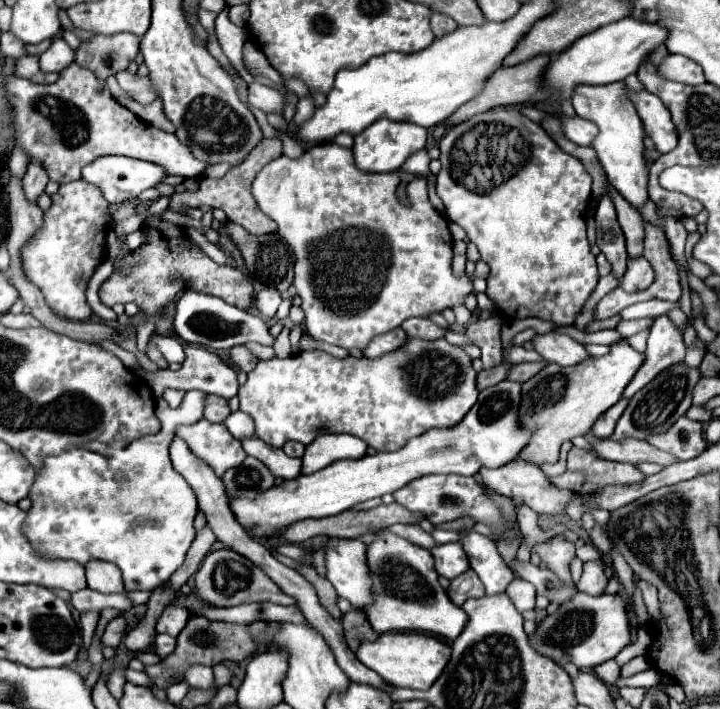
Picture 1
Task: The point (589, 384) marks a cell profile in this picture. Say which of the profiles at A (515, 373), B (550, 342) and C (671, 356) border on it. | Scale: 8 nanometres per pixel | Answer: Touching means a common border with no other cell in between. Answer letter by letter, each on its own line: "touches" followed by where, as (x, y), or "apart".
A: touches (535, 374)
B: touches (569, 365)
C: touches (633, 375)

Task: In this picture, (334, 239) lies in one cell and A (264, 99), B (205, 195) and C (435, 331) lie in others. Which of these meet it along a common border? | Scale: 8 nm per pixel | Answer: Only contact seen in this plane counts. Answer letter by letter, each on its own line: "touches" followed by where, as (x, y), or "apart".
A: apart
B: touches (255, 198)
C: touches (412, 317)

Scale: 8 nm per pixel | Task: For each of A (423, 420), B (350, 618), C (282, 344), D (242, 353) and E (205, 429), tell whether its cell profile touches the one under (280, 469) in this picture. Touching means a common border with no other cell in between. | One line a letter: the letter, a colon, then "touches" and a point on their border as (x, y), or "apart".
A: touches (267, 443)
B: apart
C: apart
D: apart
E: touches (243, 448)

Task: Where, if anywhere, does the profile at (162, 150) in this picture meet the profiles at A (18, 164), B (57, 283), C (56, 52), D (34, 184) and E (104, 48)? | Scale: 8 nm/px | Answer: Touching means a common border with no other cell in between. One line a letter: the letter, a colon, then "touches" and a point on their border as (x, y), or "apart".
A: touches (24, 151)
B: touches (71, 181)
C: touches (67, 66)
D: touches (43, 167)
E: touches (90, 70)

